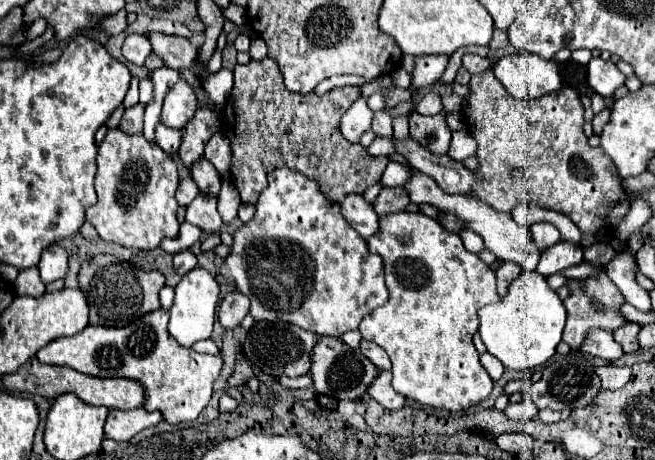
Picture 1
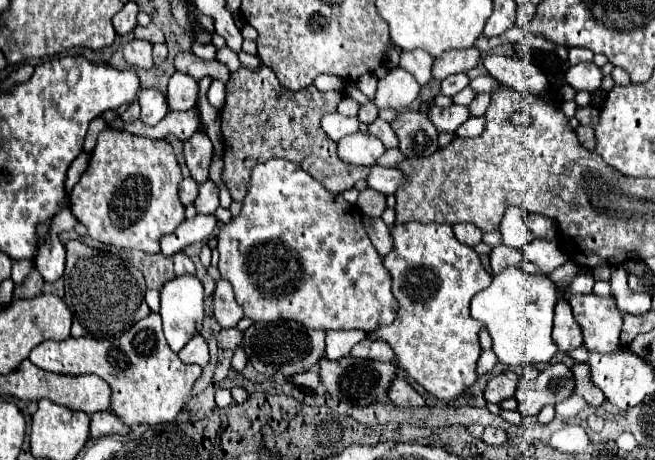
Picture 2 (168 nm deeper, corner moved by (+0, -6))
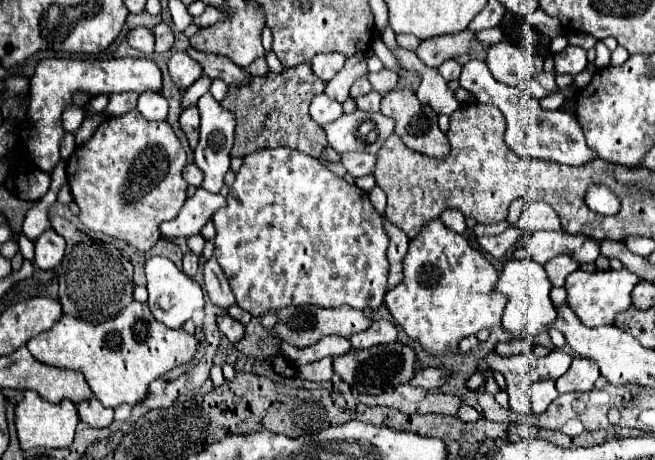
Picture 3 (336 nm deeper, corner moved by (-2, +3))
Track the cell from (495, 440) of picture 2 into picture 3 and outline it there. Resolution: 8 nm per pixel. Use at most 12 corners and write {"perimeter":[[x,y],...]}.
{"perimeter":[[463,405],[459,409],[459,419],[465,423],[475,423],[483,419],[483,415],[469,407]]}

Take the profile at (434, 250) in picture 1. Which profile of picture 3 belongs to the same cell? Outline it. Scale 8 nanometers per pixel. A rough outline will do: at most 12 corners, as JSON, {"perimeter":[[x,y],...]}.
{"perimeter":[[433,219],[385,305],[431,357],[499,325],[497,271]]}

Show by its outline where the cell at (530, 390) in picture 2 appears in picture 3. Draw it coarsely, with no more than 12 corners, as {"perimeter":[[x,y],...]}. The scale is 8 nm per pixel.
{"perimeter":[[555,349],[497,357],[485,363],[507,379],[509,409],[531,413],[529,389],[541,379],[559,379],[571,353]]}

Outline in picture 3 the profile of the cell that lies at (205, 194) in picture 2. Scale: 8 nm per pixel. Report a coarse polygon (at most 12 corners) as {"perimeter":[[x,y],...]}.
{"perimeter":[[211,93],[197,103],[201,187],[219,193],[229,171],[235,119]]}

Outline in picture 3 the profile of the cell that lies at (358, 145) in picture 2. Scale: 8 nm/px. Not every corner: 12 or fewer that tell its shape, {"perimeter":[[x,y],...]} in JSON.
{"perimeter":[[383,113],[339,117],[325,127],[337,153],[377,153],[395,121]]}

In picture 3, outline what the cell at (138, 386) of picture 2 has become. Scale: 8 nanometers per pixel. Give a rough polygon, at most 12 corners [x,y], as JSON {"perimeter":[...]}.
{"perimeter":[[147,303],[105,323],[63,315],[27,343],[83,371],[105,407],[139,405],[197,339]]}

